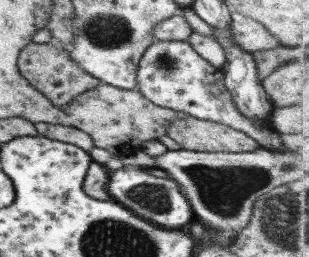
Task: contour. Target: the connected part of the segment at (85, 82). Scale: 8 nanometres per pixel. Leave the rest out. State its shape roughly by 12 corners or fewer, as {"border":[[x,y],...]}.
{"border":[[32,43],[18,73],[54,107],[94,89],[98,79],[65,49]]}

